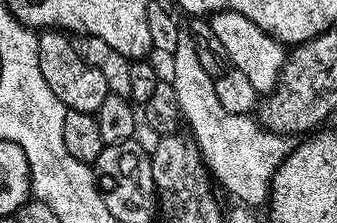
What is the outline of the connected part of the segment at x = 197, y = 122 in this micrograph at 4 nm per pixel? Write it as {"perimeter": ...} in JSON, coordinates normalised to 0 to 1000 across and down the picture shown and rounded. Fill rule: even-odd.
{"perimeter":[[[534,143],[528,211],[504,242],[504,274],[504,359],[516,426],[528,426],[540,543],[549,565],[558,556],[570,574],[564,614],[593,664],[605,735],[635,780],[647,830],[653,807],[656,839],[680,848],[703,906],[739,928],[780,924],[807,861],[807,794],[819,753],[861,682],[858,619],[837,596],[804,596],[733,507],[694,516],[671,498],[659,462],[647,462],[641,368],[632,345],[611,336],[611,318],[599,318],[599,283],[588,283],[588,229],[576,211],[567,143]]]}

